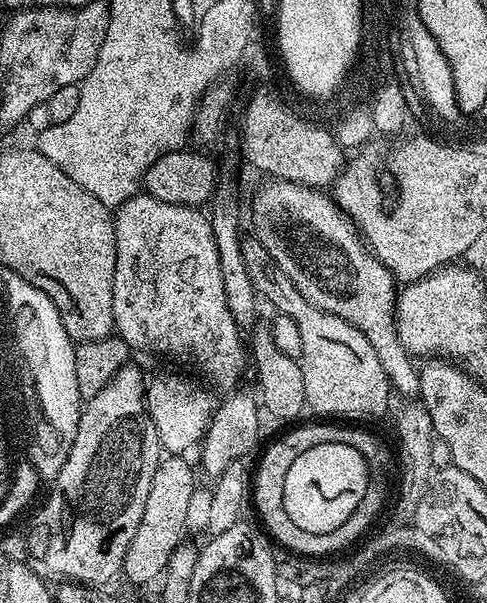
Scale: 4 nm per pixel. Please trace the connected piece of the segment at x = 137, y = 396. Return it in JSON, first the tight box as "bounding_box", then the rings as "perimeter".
{"bounding_box":[26,366,164,586],"perimeter":[[[127,366],[115,374],[100,394],[85,401],[72,450],[68,450],[68,462],[60,466],[60,474],[52,482],[50,497],[35,514],[26,536],[28,563],[39,576],[58,576],[67,581],[102,586],[106,584],[105,580],[121,573],[128,542],[132,542],[132,534],[136,534],[136,526],[140,526],[140,518],[144,518],[144,502],[148,502],[152,474],[156,474],[156,466],[164,456],[156,426],[146,408],[146,387],[141,370]]]}

